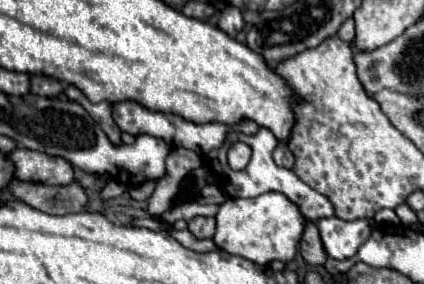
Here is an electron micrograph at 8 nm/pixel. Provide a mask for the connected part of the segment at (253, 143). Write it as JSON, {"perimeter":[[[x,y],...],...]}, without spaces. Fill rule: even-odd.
{"perimeter":[[[264,127],[258,129],[258,133],[252,135],[252,137],[242,135],[242,133],[230,133],[230,135],[226,137],[226,143],[224,143],[220,149],[214,149],[214,151],[208,153],[206,161],[208,161],[210,171],[212,171],[214,177],[216,177],[218,187],[220,187],[228,197],[258,197],[258,195],[262,195],[262,193],[276,191],[276,193],[286,195],[286,197],[300,209],[300,213],[302,213],[308,221],[314,221],[314,223],[316,223],[316,221],[322,219],[322,217],[332,217],[332,215],[334,215],[332,203],[330,203],[324,195],[320,195],[318,191],[314,191],[312,187],[308,187],[294,171],[284,169],[284,167],[278,167],[278,165],[274,163],[272,151],[276,149],[276,145],[278,145],[276,137],[274,137],[268,129],[264,129]],[[236,141],[242,141],[242,143],[246,143],[246,145],[252,147],[252,159],[250,159],[248,167],[242,169],[242,171],[232,171],[230,165],[228,165],[228,159],[226,159],[228,149],[230,149]]]}

